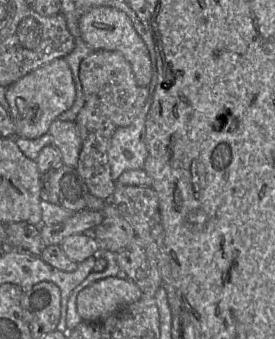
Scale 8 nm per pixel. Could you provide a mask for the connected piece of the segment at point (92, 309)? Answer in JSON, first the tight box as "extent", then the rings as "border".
{"extent":[76,276,141,322],"border":[[[110,276],[82,289],[76,298],[76,308],[83,322],[104,321],[141,296],[132,280]]]}

